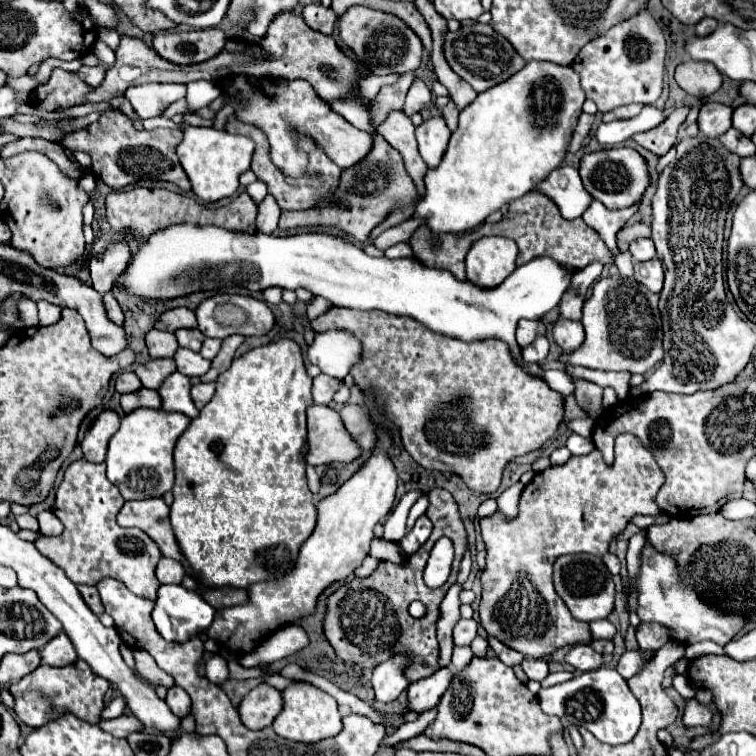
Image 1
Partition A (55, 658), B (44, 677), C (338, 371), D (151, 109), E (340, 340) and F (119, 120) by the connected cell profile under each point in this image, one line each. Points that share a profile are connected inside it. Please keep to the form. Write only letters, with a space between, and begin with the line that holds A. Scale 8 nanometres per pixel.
A
B
C E
D
F

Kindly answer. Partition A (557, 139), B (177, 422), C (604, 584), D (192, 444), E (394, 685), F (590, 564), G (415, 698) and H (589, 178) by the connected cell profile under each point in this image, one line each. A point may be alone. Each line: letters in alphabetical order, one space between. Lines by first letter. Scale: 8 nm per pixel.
A
B
C F
D
E
G
H

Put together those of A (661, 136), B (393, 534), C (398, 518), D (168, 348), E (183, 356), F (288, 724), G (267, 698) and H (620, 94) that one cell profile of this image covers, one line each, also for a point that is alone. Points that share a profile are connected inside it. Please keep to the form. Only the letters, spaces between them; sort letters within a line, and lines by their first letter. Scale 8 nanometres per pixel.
A
B C
D
E
F
G
H

